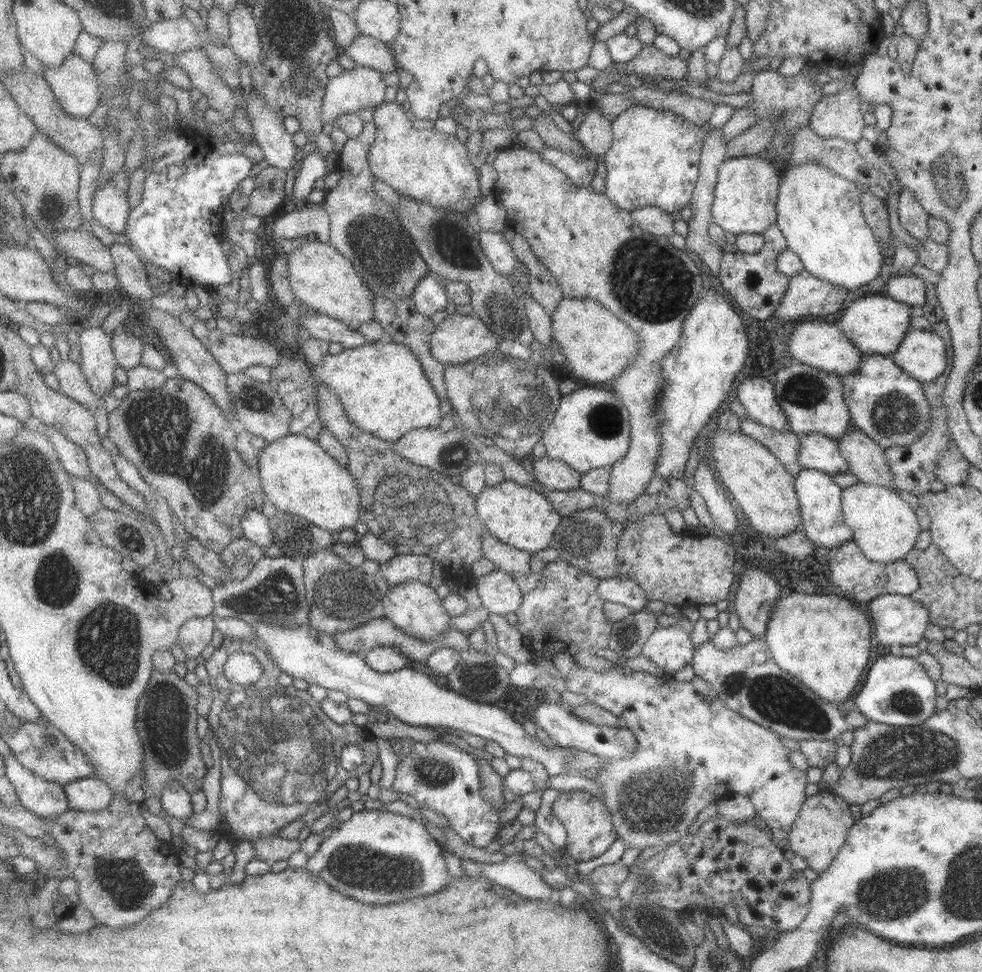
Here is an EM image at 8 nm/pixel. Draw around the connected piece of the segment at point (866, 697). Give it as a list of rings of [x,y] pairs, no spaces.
[[[884,654],[872,664],[862,679],[860,693],[855,698],[858,710],[868,721],[890,726],[908,727],[922,724],[936,708],[936,685],[918,659],[911,656]]]

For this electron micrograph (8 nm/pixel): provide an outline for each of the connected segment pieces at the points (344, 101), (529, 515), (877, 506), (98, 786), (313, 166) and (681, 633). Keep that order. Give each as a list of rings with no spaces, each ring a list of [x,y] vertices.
[[[360,65],[356,70],[345,70],[331,79],[325,98],[324,122],[334,122],[340,115],[357,113],[362,108],[378,108],[386,103],[388,92],[385,74],[379,70]]]
[[[511,479],[500,486],[488,486],[476,501],[476,510],[485,520],[490,532],[502,539],[502,542],[532,553],[553,546],[553,540],[565,517],[557,511],[546,493],[542,494]]]
[[[858,482],[843,489],[842,510],[853,530],[853,541],[871,561],[890,564],[905,560],[915,547],[921,528],[915,509],[896,490]]]
[[[98,776],[80,779],[65,785],[71,806],[82,812],[102,812],[115,799],[115,790]]]
[[[323,152],[306,155],[299,166],[294,186],[294,200],[302,207],[308,204],[310,194],[316,189],[316,182],[328,172],[328,160]]]
[[[678,625],[668,628],[658,627],[642,646],[642,656],[646,656],[664,670],[673,674],[692,664],[694,644],[691,636]]]

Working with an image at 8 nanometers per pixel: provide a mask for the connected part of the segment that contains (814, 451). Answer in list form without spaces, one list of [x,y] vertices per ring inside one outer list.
[[[810,433],[801,439],[800,466],[803,469],[820,470],[830,476],[848,473],[848,461],[839,449],[839,439],[822,433]]]

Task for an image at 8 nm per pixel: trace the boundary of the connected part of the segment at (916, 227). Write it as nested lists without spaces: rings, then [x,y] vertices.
[[[909,190],[900,192],[899,220],[903,228],[908,230],[908,234],[918,240],[928,239],[930,234],[928,217],[929,214]]]

